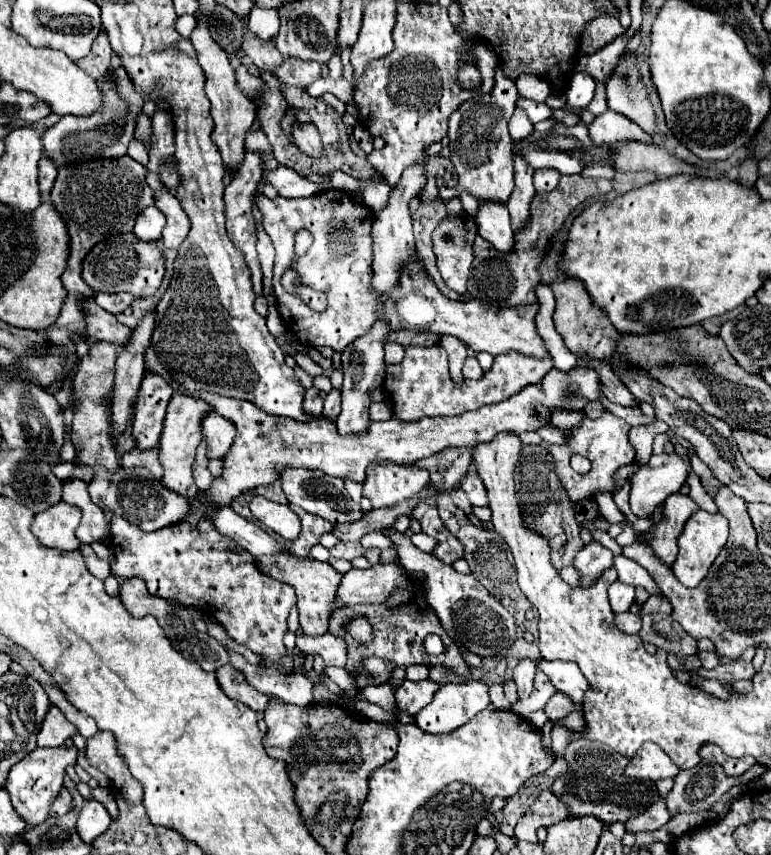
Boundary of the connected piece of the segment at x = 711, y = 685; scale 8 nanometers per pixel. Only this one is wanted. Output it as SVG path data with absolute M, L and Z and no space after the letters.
M703 681L701 685L699 685L703 691L707 691L707 693L711 693L711 695L715 695L715 697L719 697L719 699L729 699L729 693L721 687L721 683L719 681Z

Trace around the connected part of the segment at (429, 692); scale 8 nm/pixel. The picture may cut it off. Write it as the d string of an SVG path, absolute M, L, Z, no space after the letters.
M425 679L425 681L403 681L399 689L395 689L395 709L399 713L417 715L419 709L423 709L435 695L437 683Z

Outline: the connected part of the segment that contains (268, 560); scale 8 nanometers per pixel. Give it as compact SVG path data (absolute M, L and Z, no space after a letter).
M277 553L277 555L267 555L261 559L255 559L255 565L261 573L265 573L273 579L285 581L285 583L295 587L297 599L299 599L297 601L299 625L301 625L303 635L317 637L317 635L323 635L327 631L327 619L331 615L331 601L335 597L335 591L337 591L341 577L343 577L341 573L337 573L329 563L321 563L321 561L311 559L311 557L301 559L301 557L287 555L287 553Z

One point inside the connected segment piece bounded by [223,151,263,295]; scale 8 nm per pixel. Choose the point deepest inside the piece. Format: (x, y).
(238, 196)

